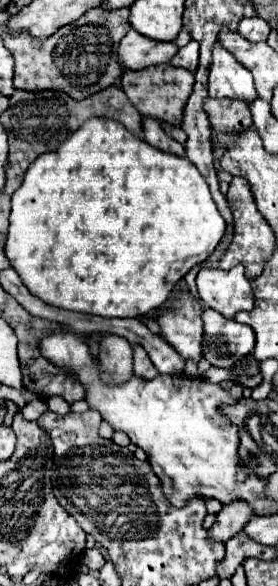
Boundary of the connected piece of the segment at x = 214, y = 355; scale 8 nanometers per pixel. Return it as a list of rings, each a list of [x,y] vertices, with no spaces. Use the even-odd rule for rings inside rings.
[[[204,309],[204,359],[212,367],[232,369],[254,349],[254,333],[248,325],[222,317],[218,311]]]

